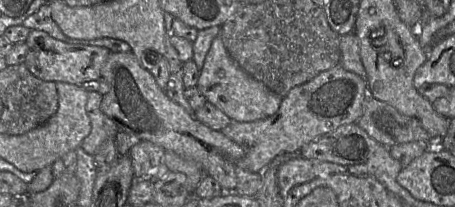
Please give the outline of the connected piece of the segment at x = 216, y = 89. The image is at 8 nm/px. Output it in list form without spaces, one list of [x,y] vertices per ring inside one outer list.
[[[220,36],[216,37],[206,56],[196,86],[207,101],[224,112],[232,121],[254,122],[274,115],[283,98],[269,90],[263,83],[247,74],[231,58]]]

